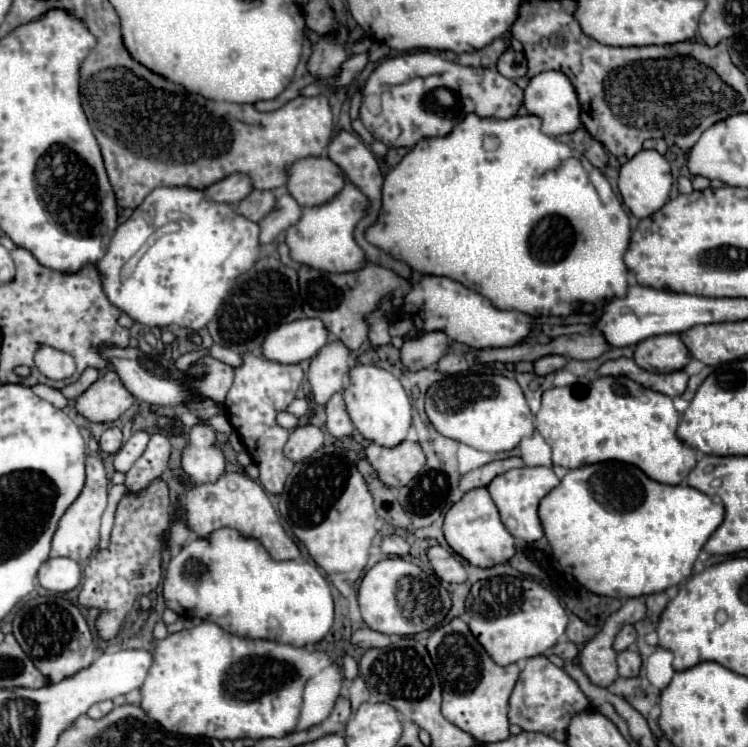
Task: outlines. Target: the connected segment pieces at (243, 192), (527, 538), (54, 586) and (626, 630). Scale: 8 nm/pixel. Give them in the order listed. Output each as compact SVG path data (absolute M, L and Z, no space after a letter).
M230 174L220 182L214 182L212 186L206 188L206 196L214 202L228 202L228 204L238 204L244 200L250 192L254 190L252 180L248 174Z
M546 466L514 468L514 470L508 470L508 472L500 474L500 478L494 478L488 484L488 492L490 492L494 504L498 506L500 520L506 526L506 530L514 536L518 549L520 548L520 542L522 544L533 544L544 536L542 526L540 526L540 518L538 518L538 504L558 484L560 484L560 480L552 472L552 468L546 468Z
M50 558L40 566L38 580L50 592L68 592L80 584L80 566L70 558Z
M624 626L624 628L620 630L620 634L616 636L614 650L616 650L616 652L622 652L622 650L630 648L634 642L636 642L636 630L634 630L634 626Z

